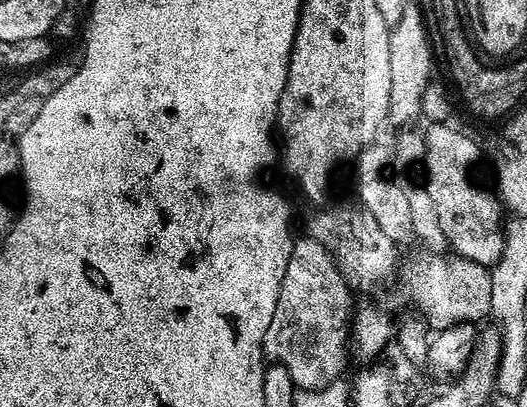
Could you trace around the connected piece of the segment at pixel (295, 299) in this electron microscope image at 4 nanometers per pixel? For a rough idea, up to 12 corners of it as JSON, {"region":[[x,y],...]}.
{"region":[[298,238],[261,350],[298,388],[340,380],[355,307]]}

